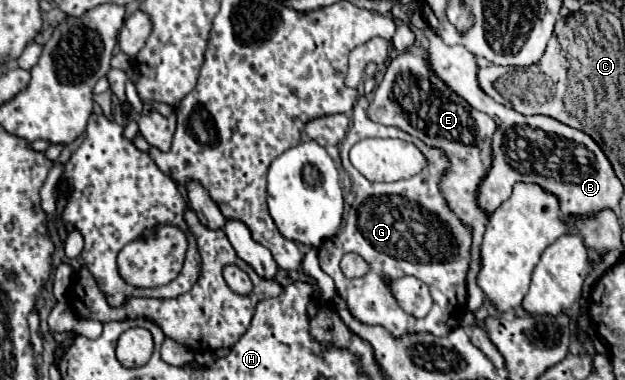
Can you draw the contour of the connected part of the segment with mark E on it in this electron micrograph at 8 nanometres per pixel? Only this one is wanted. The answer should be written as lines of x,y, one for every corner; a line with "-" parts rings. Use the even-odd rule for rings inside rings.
425,47
419,51
409,51
405,55
399,55
391,61
391,65
385,71
383,81
373,91
371,105
369,105
369,117
377,123
397,127
421,139
429,147
439,147
447,155
449,169
439,179
439,189
449,209
459,217
459,221
465,227
471,229
473,243
469,251
471,263
469,263
469,273
467,273
467,309
477,311
485,301
485,295
477,287
475,277
481,267
479,247
481,247
481,239
483,239
485,225
489,219
477,207
475,193
477,193
477,183
481,183
481,175
489,171
489,163
491,163
489,143
491,143
493,131
497,129
495,121
489,115
477,109
471,109
469,103
465,103
465,99
461,99
447,83
443,83
433,73
431,63
429,63
429,53

